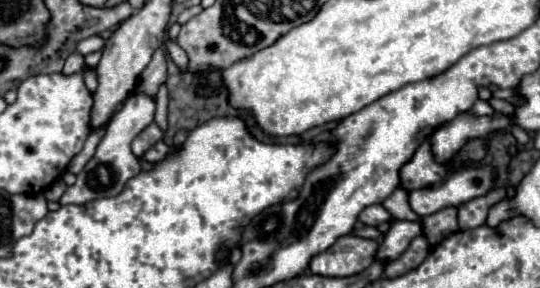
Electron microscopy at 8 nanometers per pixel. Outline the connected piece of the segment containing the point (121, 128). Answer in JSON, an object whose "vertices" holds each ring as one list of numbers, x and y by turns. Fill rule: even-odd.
{"vertices":[[133,92,123,102,123,106,113,114,113,118,107,126,107,132,101,138,93,158,87,162,83,172,77,174,77,182,67,188,67,192,63,194,59,204,63,204,63,206,65,204,87,204,97,198,121,194,125,184,141,172,139,160,131,152,131,142,143,128,147,128,153,122,153,116,155,116,155,96,141,96,141,92]]}

